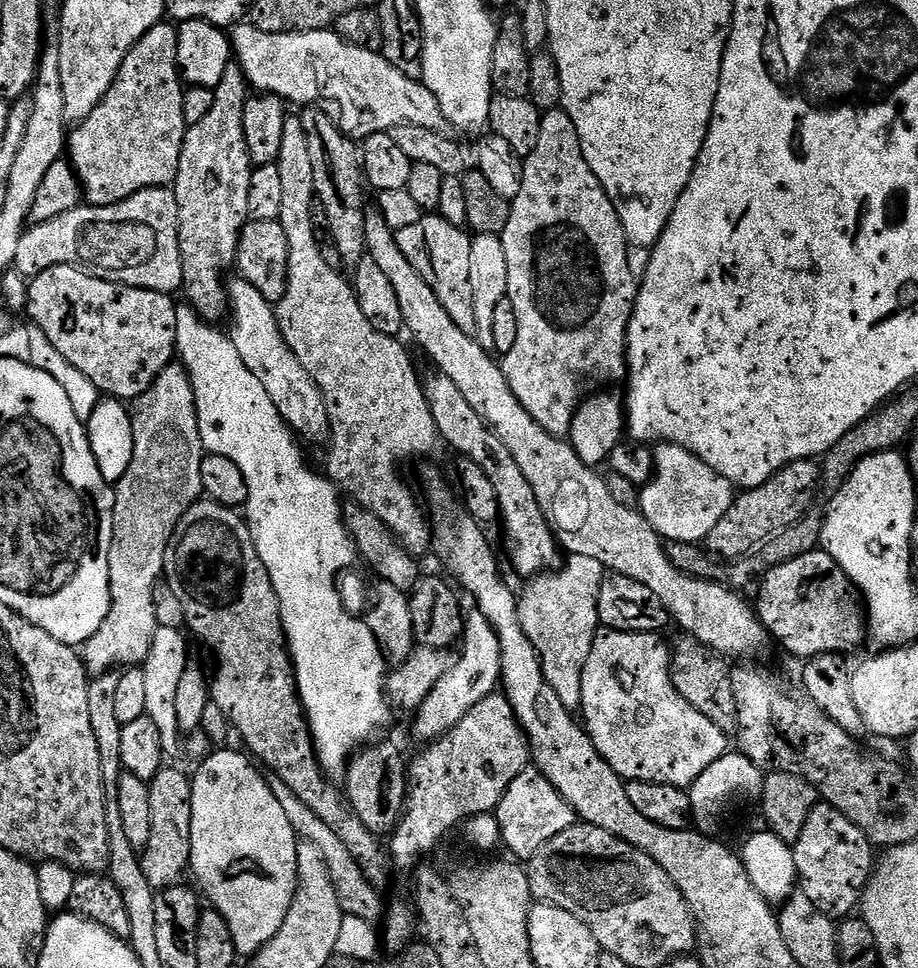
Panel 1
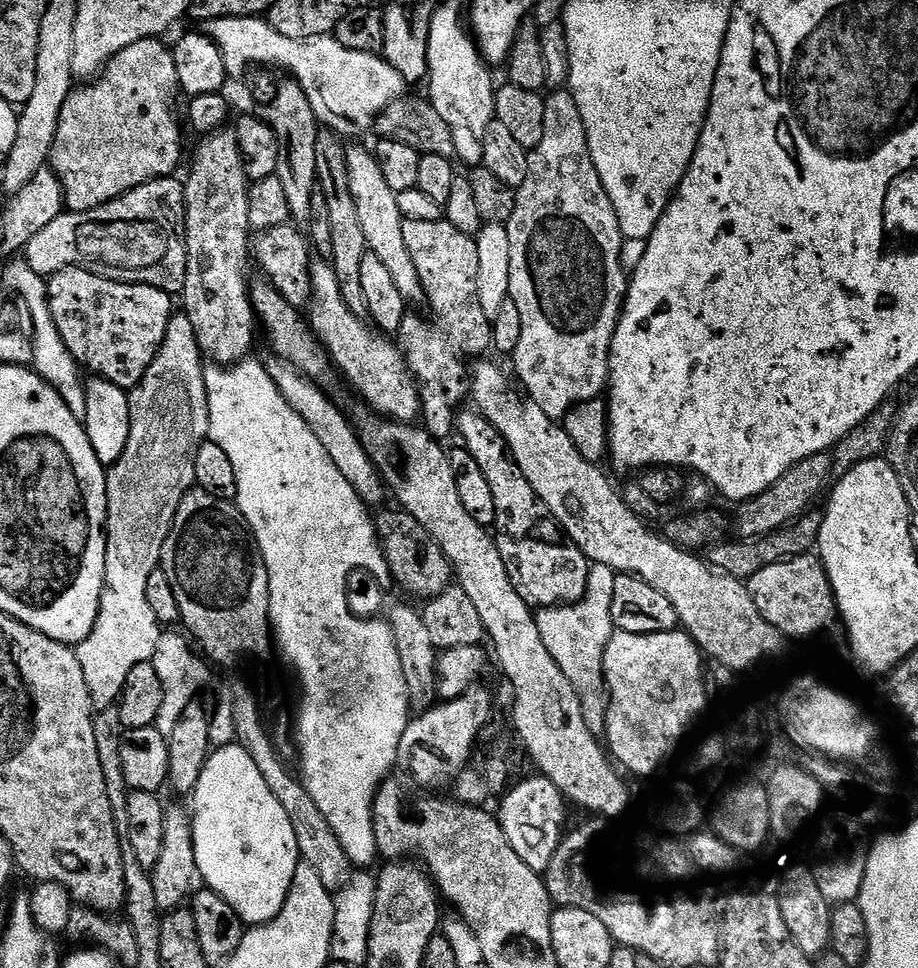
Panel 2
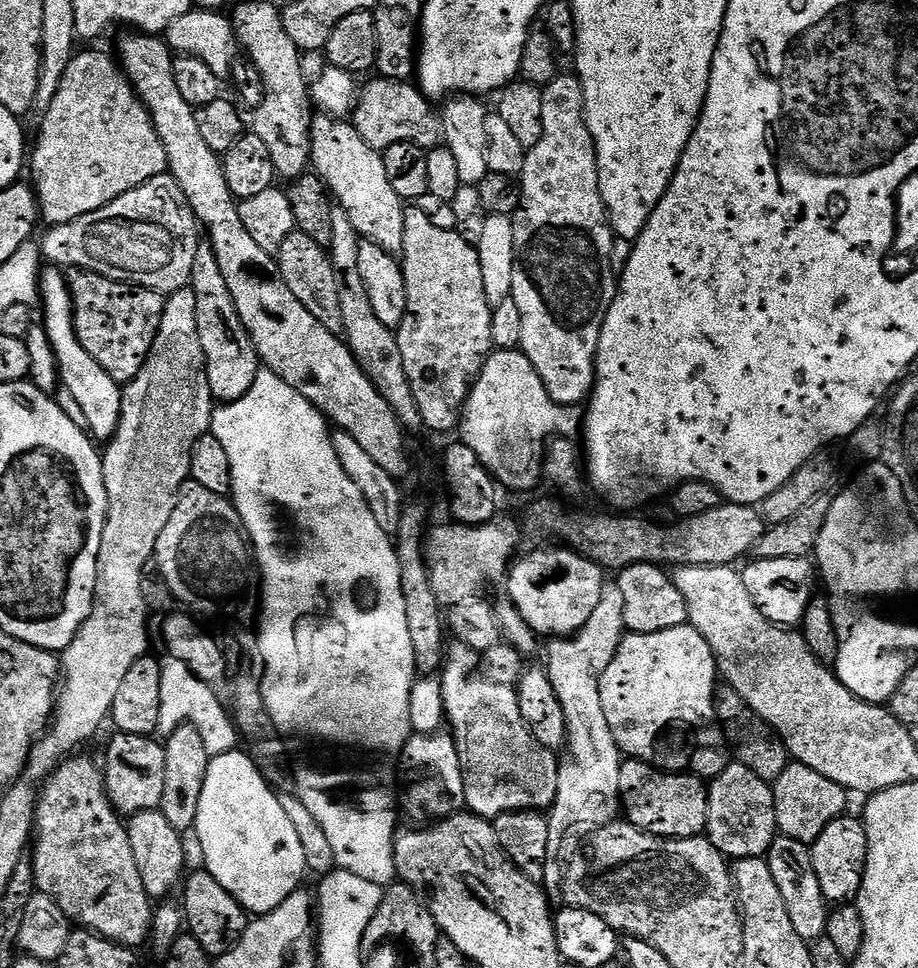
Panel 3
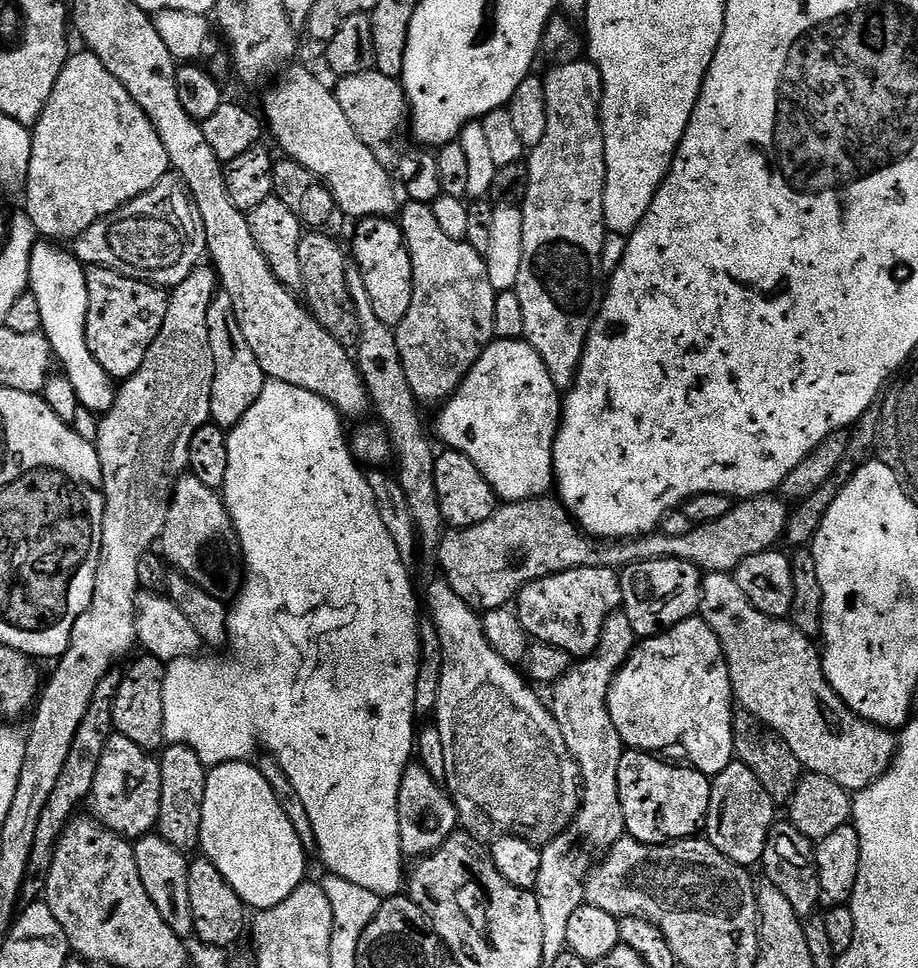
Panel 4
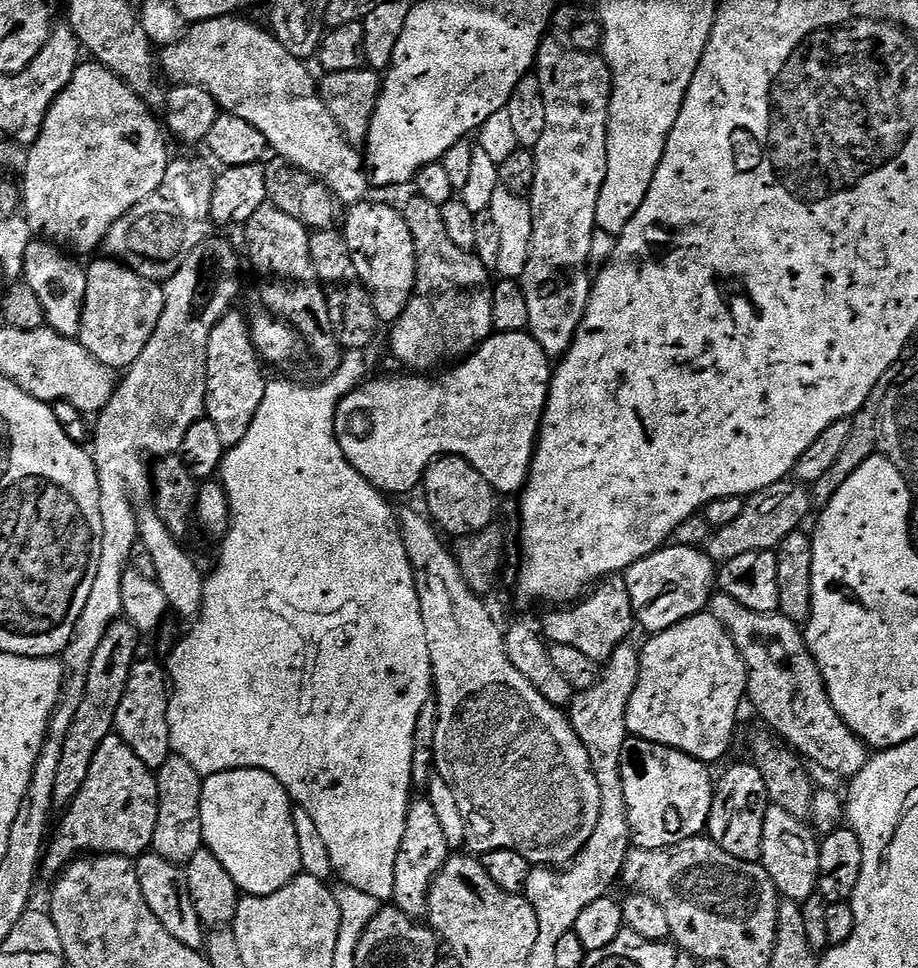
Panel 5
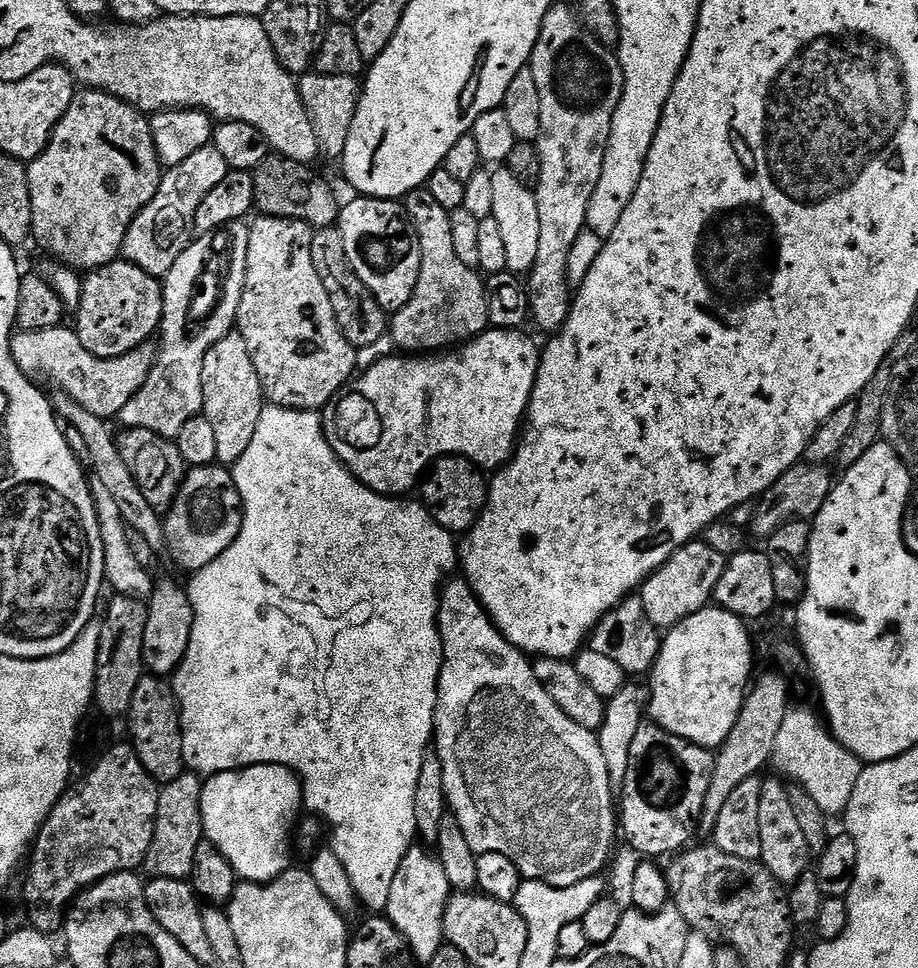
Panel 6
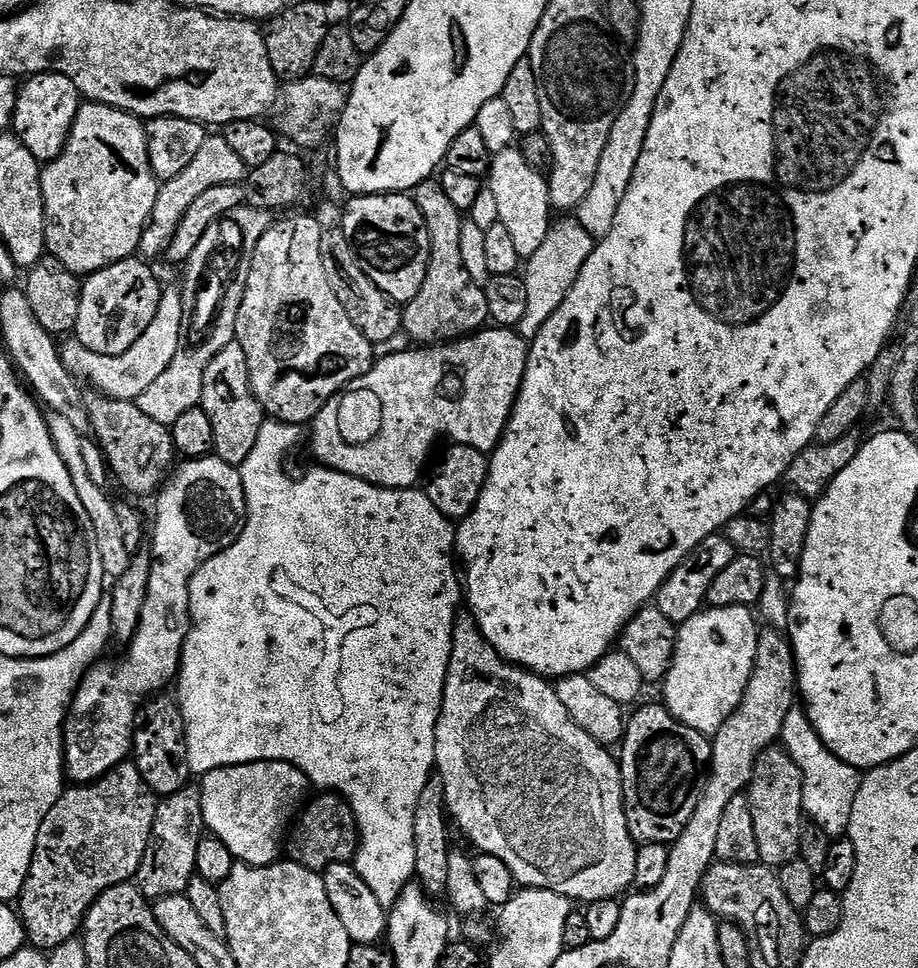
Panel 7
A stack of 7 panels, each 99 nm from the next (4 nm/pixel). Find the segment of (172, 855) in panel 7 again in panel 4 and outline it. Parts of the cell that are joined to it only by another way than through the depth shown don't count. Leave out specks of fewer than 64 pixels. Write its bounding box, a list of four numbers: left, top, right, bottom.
[158,744,209,854]

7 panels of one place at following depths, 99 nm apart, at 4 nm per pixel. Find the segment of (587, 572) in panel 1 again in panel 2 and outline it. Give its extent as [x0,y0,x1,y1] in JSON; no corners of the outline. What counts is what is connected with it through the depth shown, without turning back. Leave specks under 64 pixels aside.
[535,564,618,698]

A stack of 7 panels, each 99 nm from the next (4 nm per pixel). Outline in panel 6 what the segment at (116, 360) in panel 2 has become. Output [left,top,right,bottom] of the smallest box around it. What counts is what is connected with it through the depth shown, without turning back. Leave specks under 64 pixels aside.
[74,258,164,360]

